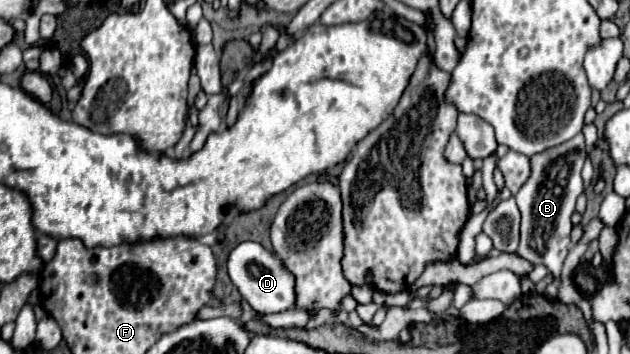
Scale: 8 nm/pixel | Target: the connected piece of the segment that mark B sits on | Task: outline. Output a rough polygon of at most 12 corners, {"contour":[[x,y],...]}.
{"contour":[[582,133],[530,157],[518,255],[556,277],[584,191]]}

